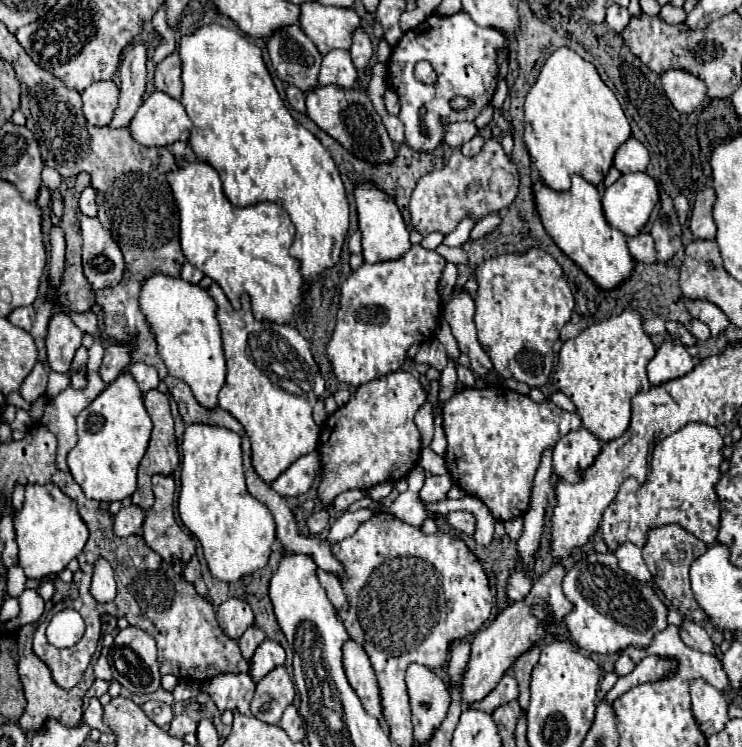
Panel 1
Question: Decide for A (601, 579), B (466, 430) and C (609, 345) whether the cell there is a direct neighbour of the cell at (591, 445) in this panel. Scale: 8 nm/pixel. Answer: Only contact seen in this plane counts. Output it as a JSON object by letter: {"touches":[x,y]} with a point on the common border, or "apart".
{"A":"apart","B":{"touches":[566,433]},"C":{"touches":[592,433]}}

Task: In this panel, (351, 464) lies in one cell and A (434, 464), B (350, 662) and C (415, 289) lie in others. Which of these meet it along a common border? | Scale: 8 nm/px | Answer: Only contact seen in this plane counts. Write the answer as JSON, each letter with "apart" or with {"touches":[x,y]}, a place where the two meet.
{"A":{"touches":[419,456]},"B":"apart","C":{"touches":[375,378]}}

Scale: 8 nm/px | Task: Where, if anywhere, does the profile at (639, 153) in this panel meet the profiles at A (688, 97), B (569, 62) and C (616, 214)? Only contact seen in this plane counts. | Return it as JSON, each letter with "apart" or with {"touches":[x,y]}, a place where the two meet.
{"A":"apart","B":{"touches":[617,149]},"C":{"touches":[633,171]}}

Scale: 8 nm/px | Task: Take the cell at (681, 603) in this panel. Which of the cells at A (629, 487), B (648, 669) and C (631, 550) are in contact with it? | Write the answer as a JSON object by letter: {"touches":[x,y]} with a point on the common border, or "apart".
{"A":{"touches":[681,527]},"B":"apart","C":{"touches":[646,564]}}

